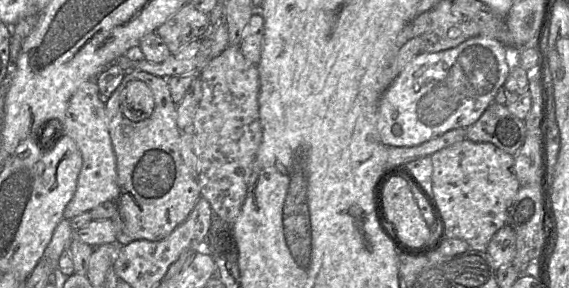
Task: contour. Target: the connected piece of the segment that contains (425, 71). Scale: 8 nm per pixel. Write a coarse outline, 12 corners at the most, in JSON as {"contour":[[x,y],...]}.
{"contour":[[477,36],[421,52],[380,99],[390,146],[471,126],[510,70]]}

